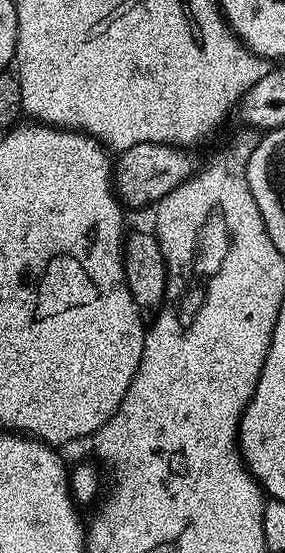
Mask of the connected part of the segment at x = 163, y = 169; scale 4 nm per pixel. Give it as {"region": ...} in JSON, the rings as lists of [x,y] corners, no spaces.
{"region":[[[139,143],[119,152],[114,163],[114,191],[125,208],[148,207],[164,199],[171,191],[178,189],[187,179],[195,175],[198,162],[191,150],[173,147],[170,143]]]}

